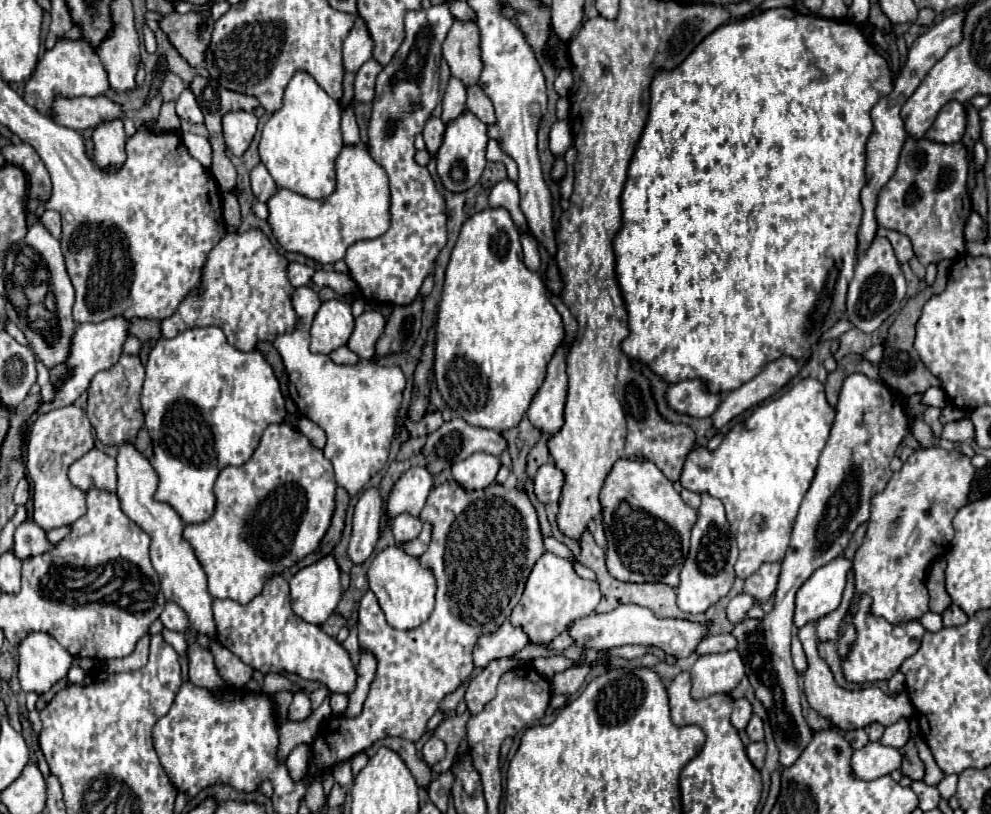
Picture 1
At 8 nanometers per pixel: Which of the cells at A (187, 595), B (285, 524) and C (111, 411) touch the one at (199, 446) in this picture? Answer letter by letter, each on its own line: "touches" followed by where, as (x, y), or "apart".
A: touches (163, 501)
B: touches (233, 466)
C: touches (140, 396)

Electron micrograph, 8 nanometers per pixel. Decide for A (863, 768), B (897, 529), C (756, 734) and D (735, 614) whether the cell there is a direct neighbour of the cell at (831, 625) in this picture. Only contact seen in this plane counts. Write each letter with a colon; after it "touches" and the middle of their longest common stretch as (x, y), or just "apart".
A: apart
B: touches (852, 596)
C: apart
D: apart

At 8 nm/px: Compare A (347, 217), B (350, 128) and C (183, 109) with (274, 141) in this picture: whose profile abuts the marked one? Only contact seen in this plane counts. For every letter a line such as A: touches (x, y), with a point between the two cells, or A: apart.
A: touches (321, 197)
B: touches (340, 128)
C: apart

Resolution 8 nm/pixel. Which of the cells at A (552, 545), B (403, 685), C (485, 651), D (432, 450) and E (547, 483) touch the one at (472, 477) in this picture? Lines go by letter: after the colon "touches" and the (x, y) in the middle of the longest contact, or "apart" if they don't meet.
A: apart
B: touches (472, 489)
C: apart
D: touches (473, 453)
E: apart

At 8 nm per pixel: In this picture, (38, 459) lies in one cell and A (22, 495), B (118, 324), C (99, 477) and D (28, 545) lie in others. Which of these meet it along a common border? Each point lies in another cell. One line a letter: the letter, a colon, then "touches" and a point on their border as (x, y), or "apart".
A: touches (30, 488)
B: touches (53, 409)
C: touches (72, 464)
D: touches (37, 523)

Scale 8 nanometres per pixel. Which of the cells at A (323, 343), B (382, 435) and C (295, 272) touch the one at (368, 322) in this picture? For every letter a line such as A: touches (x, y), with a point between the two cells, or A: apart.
A: touches (352, 331)
B: touches (367, 359)
C: apart

